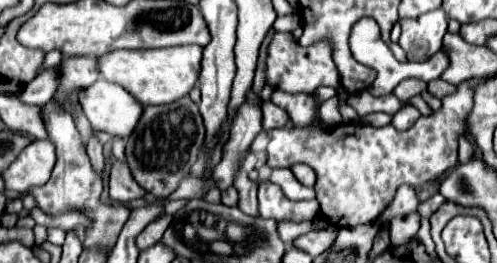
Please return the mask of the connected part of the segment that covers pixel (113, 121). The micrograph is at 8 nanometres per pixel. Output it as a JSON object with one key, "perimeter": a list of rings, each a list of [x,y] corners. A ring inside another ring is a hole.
{"perimeter":[[[96,81],[96,85],[80,93],[80,105],[96,131],[106,131],[116,137],[128,139],[136,121],[140,121],[144,107],[132,93],[110,81]]]}

